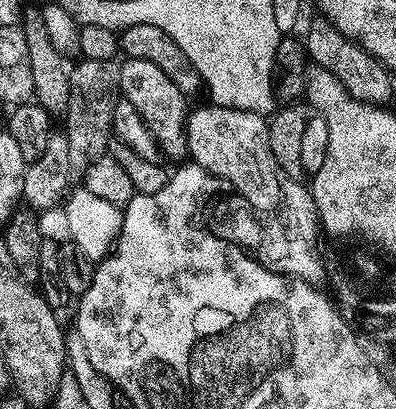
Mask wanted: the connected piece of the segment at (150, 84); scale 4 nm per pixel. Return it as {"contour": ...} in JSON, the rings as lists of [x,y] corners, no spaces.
{"contour":[[[126,58],[124,62],[120,64],[120,94],[131,101],[131,105],[135,105],[135,113],[143,117],[147,129],[151,129],[151,137],[155,137],[161,146],[162,156],[166,160],[184,160],[189,154],[188,135],[185,132],[187,96],[181,92],[179,85],[175,85],[175,81],[171,81],[171,77],[167,77],[167,73],[163,73],[163,69],[159,69],[159,65],[142,59]]]}

